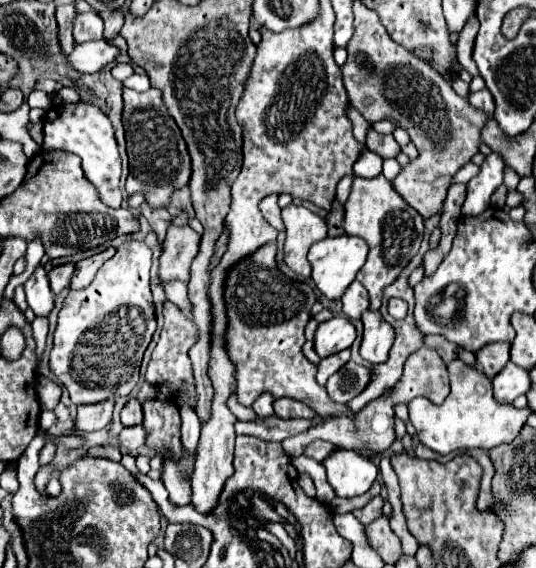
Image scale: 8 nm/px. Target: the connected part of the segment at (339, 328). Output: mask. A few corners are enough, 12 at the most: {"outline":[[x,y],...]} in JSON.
{"outline":[[347,317],[319,323],[315,351],[319,357],[339,353],[355,341]]}

